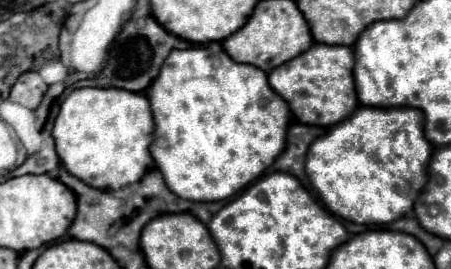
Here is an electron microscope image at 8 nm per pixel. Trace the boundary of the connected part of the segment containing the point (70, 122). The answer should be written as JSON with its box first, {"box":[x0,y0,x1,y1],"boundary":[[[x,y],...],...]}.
{"box":[54,89,154,189],"boundary":[[[74,89],[60,105],[54,123],[56,151],[68,173],[96,189],[122,189],[142,179],[152,167],[150,139],[154,119],[150,101],[142,93],[122,89]]]}

